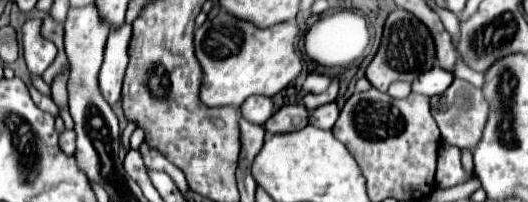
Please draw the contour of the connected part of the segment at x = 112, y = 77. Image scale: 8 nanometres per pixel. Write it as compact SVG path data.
M123 24L109 34L103 66L99 70L99 88L107 104L117 104L121 100L121 82L127 68L127 44L131 38L131 24Z

